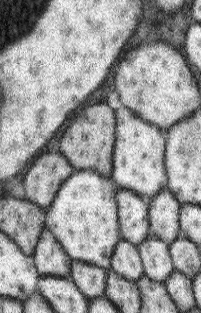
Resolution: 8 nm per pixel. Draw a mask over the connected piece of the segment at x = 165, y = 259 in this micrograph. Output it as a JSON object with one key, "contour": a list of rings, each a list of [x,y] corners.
{"contour":[[[153,237],[142,243],[140,248],[148,276],[165,283],[176,272],[177,264],[169,242]]]}

